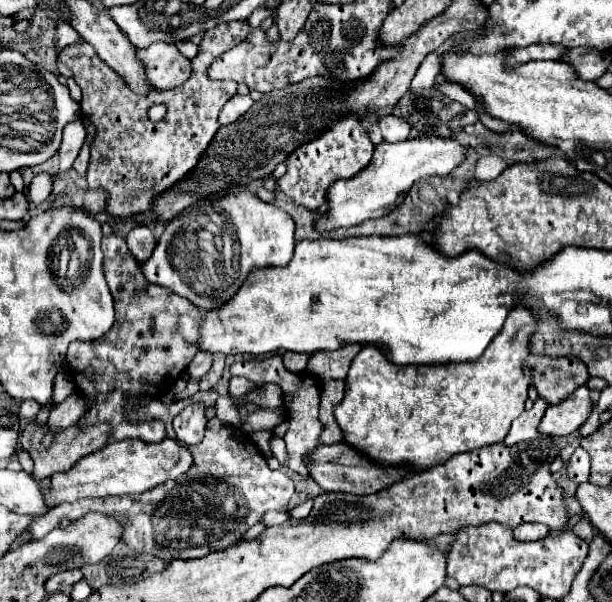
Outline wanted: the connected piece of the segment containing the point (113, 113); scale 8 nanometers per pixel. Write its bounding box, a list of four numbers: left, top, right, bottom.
[58,20,252,214]

